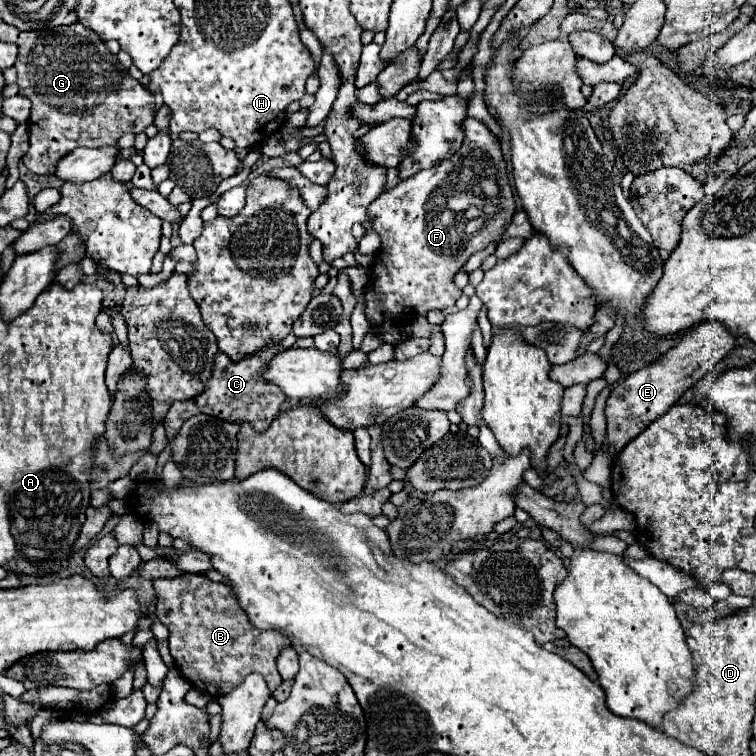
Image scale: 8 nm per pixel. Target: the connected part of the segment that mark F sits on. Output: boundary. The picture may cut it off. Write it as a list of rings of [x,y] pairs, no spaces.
[[[472,116],[464,120],[464,134],[462,148],[452,158],[440,162],[432,170],[422,170],[406,180],[400,180],[398,186],[382,192],[368,208],[372,228],[382,238],[382,248],[376,254],[370,280],[366,284],[366,318],[372,324],[380,324],[380,328],[384,328],[384,322],[396,324],[396,318],[404,308],[412,308],[414,312],[426,316],[432,308],[442,310],[454,306],[462,296],[462,290],[452,282],[454,274],[474,252],[484,250],[490,242],[500,242],[512,222],[514,194],[496,136],[484,122]]]

